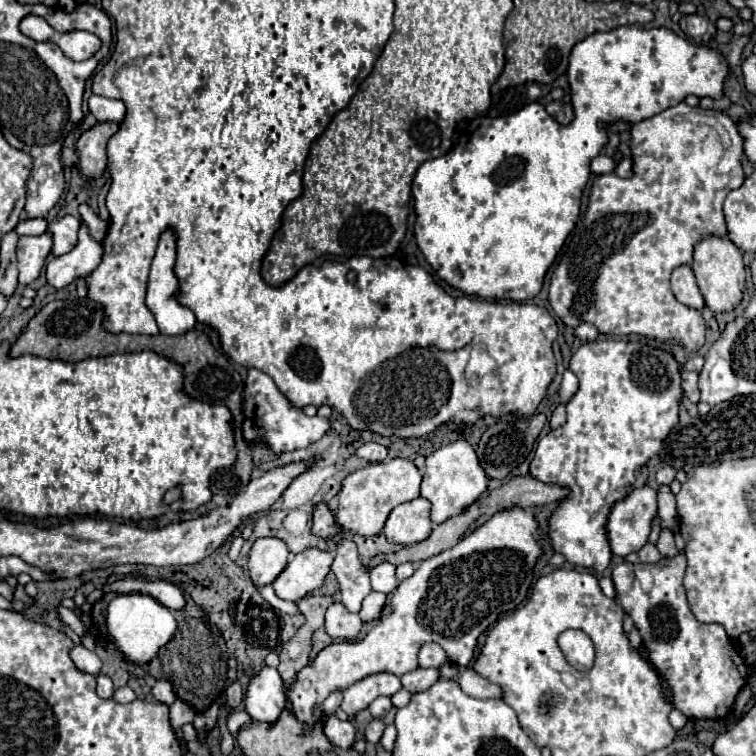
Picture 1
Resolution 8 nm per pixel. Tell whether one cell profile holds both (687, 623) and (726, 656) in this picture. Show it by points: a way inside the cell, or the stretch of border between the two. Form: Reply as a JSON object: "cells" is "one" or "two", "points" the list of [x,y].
{"cells":"one","points":[[704,634]]}

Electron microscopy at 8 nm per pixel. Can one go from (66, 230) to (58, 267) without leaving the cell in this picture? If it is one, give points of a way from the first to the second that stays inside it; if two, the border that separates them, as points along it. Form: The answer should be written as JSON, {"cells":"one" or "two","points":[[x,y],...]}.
{"cells":"two","points":[[52,257],[68,254],[69,252],[71,252],[71,250],[73,250],[73,248],[75,248],[78,242],[78,231],[80,228],[81,220]]}

